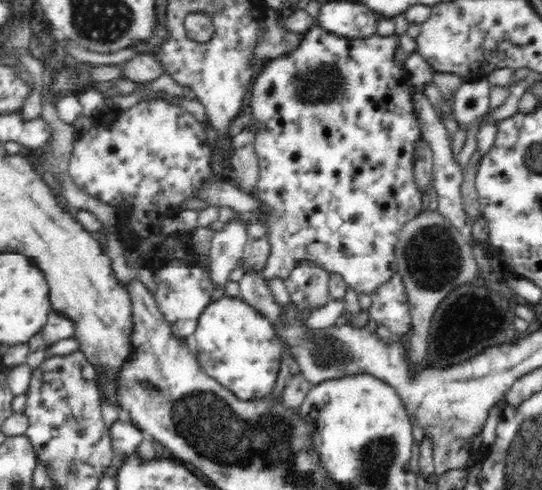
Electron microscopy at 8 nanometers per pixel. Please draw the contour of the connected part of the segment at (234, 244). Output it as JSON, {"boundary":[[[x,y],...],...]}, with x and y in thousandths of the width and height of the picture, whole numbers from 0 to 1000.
{"boundary":[[[448,441],[452,447],[435,445],[434,451],[417,453],[410,471],[395,473],[389,488],[389,508],[386,512],[386,547],[384,565],[393,590],[410,590],[421,569],[424,569],[424,557],[439,545],[439,537],[450,529],[448,512],[454,498],[461,492],[461,486],[454,473],[454,447],[456,441]]]}

